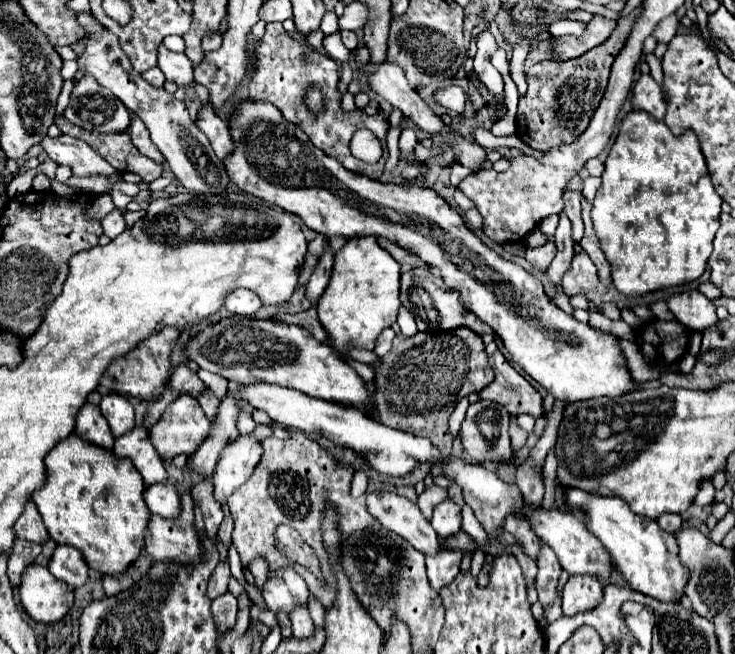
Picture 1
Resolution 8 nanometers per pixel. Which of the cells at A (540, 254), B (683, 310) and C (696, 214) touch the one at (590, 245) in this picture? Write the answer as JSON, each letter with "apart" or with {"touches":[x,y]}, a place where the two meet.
{"A":"apart","B":"apart","C":{"touches":[600,243]}}

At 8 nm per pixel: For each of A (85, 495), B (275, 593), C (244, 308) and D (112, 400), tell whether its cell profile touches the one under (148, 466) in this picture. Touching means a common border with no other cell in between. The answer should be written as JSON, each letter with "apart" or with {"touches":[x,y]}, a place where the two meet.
{"A":{"touches":[129,459]},"B":"apart","C":"apart","D":{"touches":[125,432]}}

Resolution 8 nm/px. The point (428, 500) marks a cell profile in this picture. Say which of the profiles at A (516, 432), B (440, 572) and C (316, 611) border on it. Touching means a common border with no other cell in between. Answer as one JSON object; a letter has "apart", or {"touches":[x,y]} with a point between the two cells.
{"A":"apart","B":"apart","C":"apart"}

